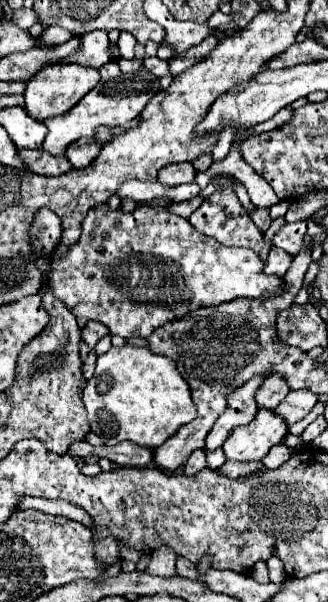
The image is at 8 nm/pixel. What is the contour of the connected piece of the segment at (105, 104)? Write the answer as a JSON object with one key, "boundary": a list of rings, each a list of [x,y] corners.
{"boundary":[[[140,69],[140,71],[130,73],[130,75],[122,73],[120,79],[110,79],[108,83],[98,83],[96,89],[92,89],[76,107],[72,107],[72,111],[46,121],[48,135],[46,135],[46,141],[40,147],[40,151],[60,155],[76,139],[92,137],[96,133],[96,127],[100,127],[100,125],[104,125],[104,127],[124,127],[124,129],[136,127],[136,123],[140,123],[142,109],[146,107],[146,103],[158,91],[160,91],[158,77],[148,73],[146,69]]]}

